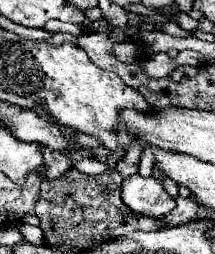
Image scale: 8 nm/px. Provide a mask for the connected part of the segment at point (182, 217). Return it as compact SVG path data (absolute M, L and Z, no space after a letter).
M177 197L175 203L177 203L175 209L171 213L167 213L165 217L161 217L169 227L185 225L185 223L195 219L197 209L199 209L199 203L197 203L195 197Z

